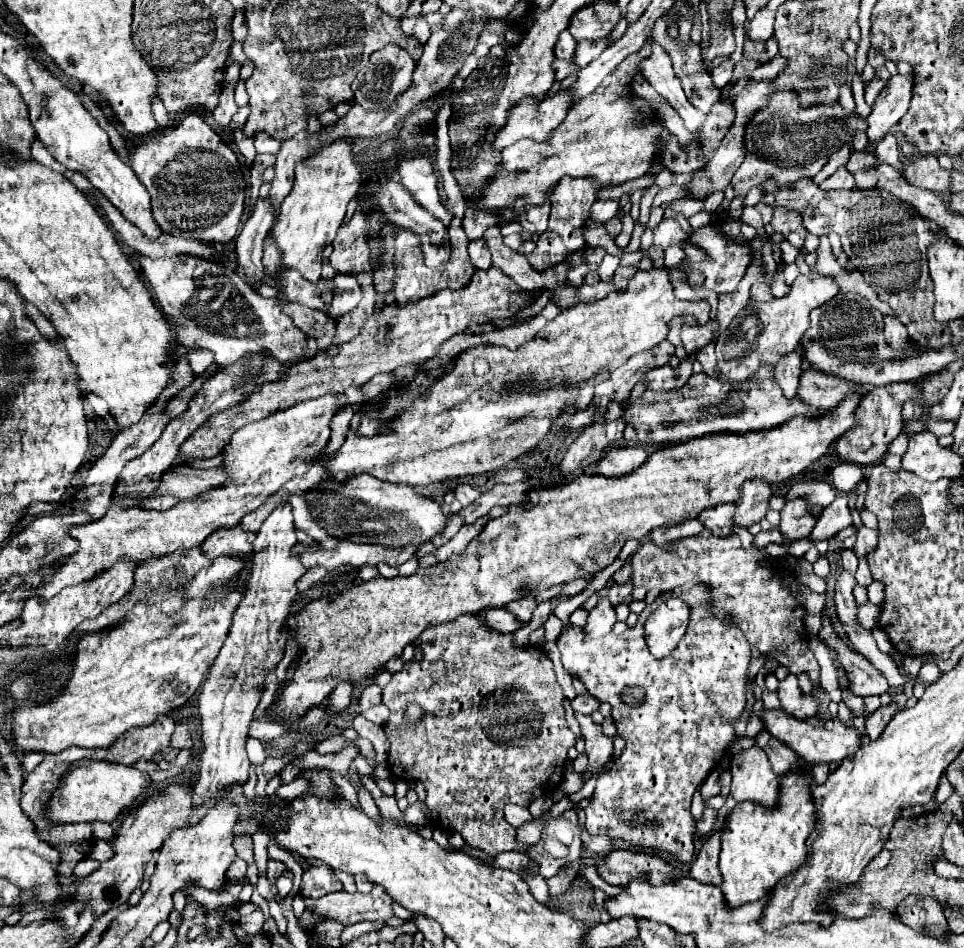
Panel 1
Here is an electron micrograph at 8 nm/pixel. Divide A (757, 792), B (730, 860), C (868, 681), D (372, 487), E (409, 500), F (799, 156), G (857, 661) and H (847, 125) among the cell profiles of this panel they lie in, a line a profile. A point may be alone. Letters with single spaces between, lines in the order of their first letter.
A
B
C G
D E
F H

